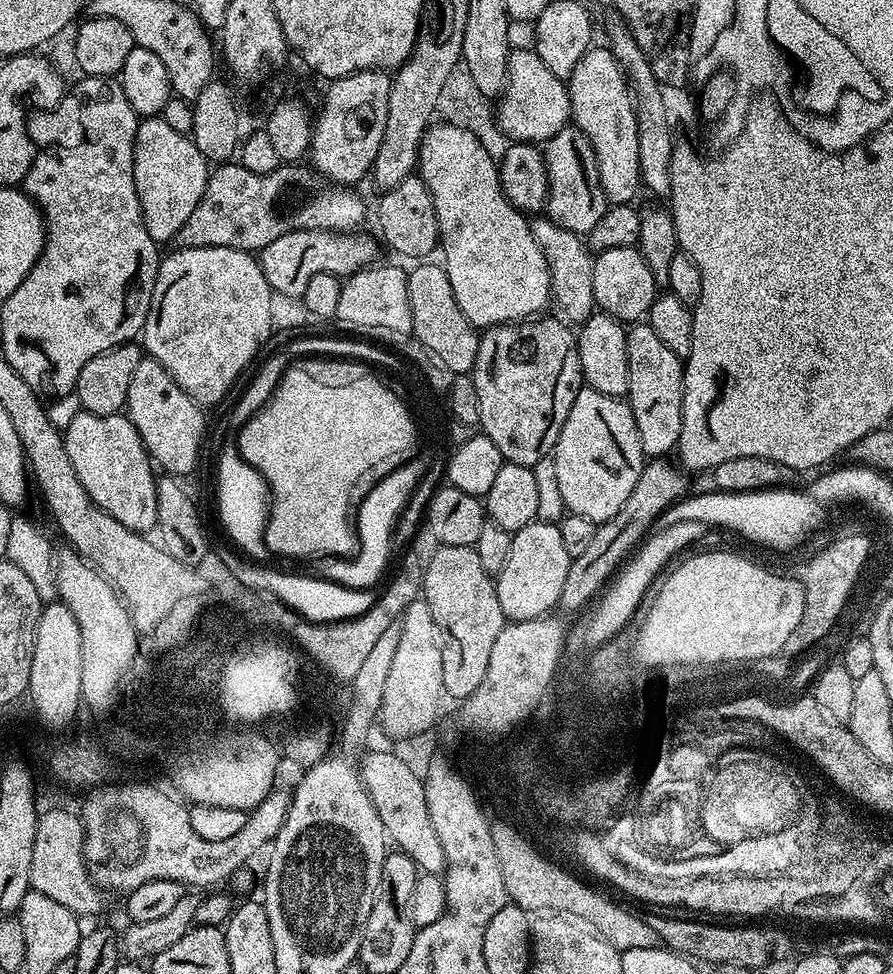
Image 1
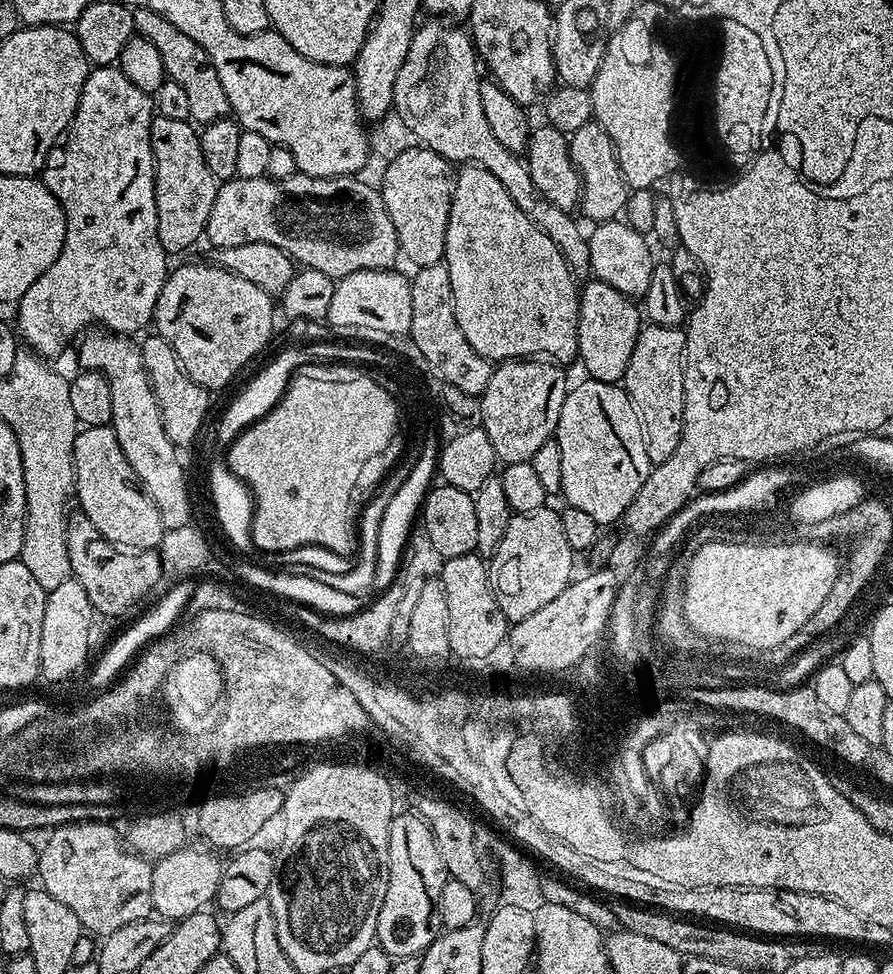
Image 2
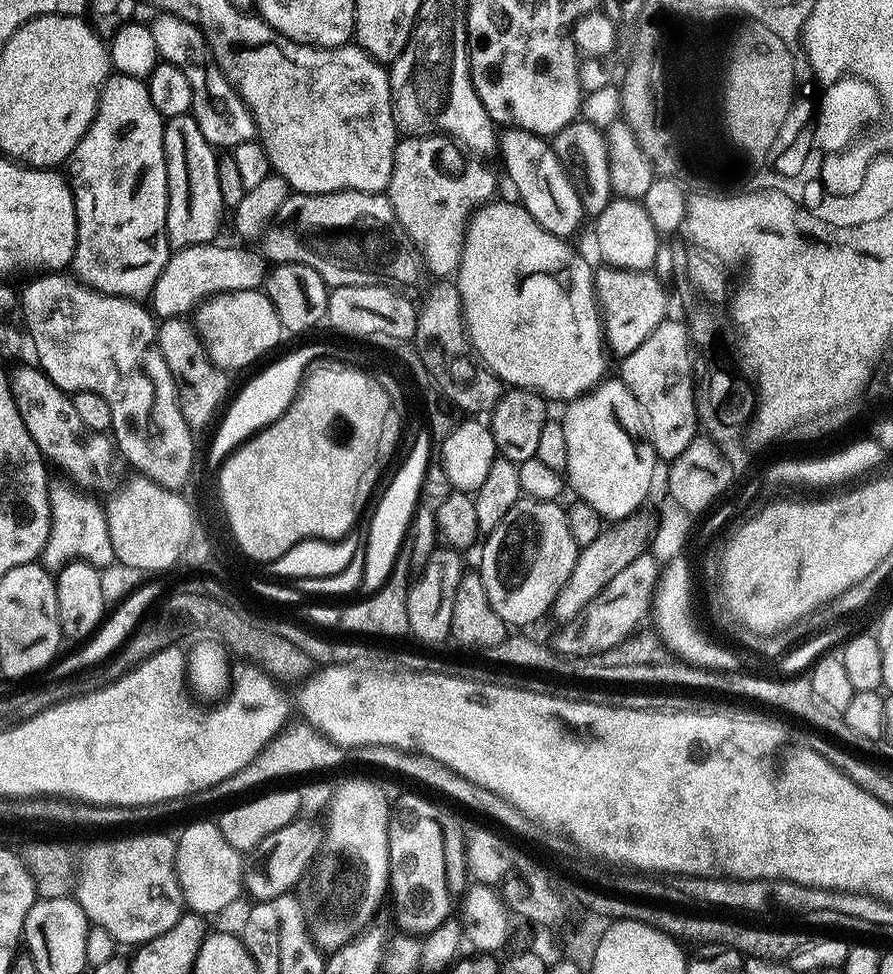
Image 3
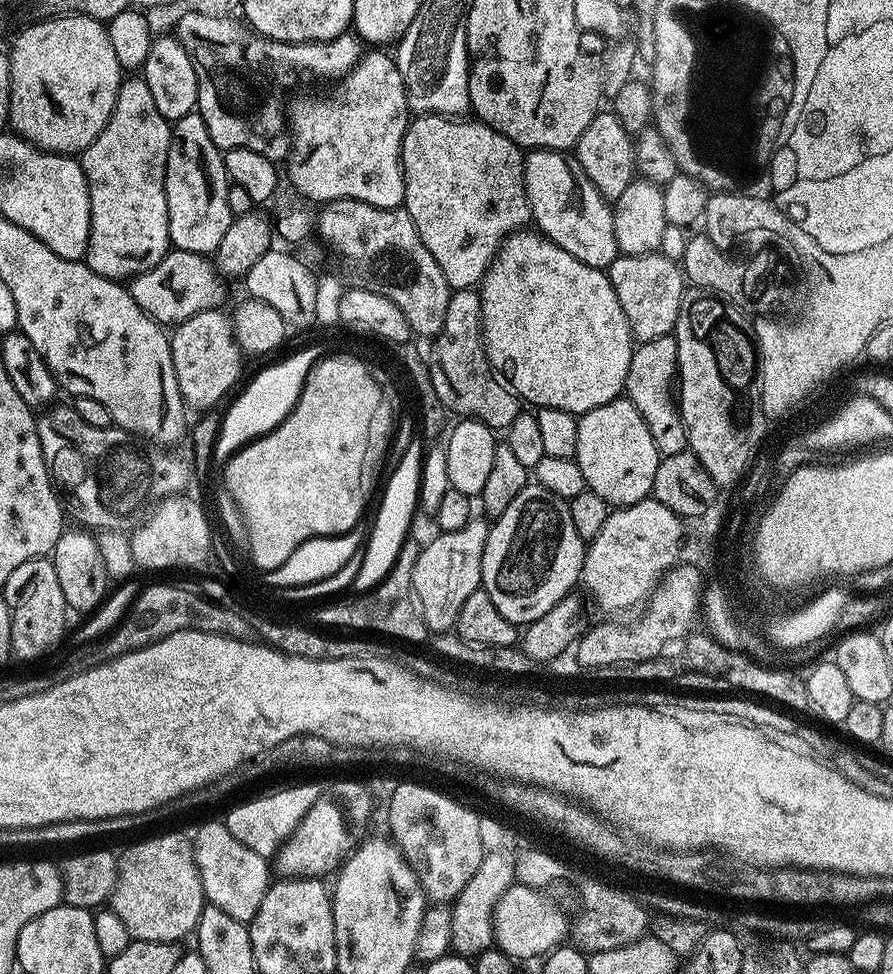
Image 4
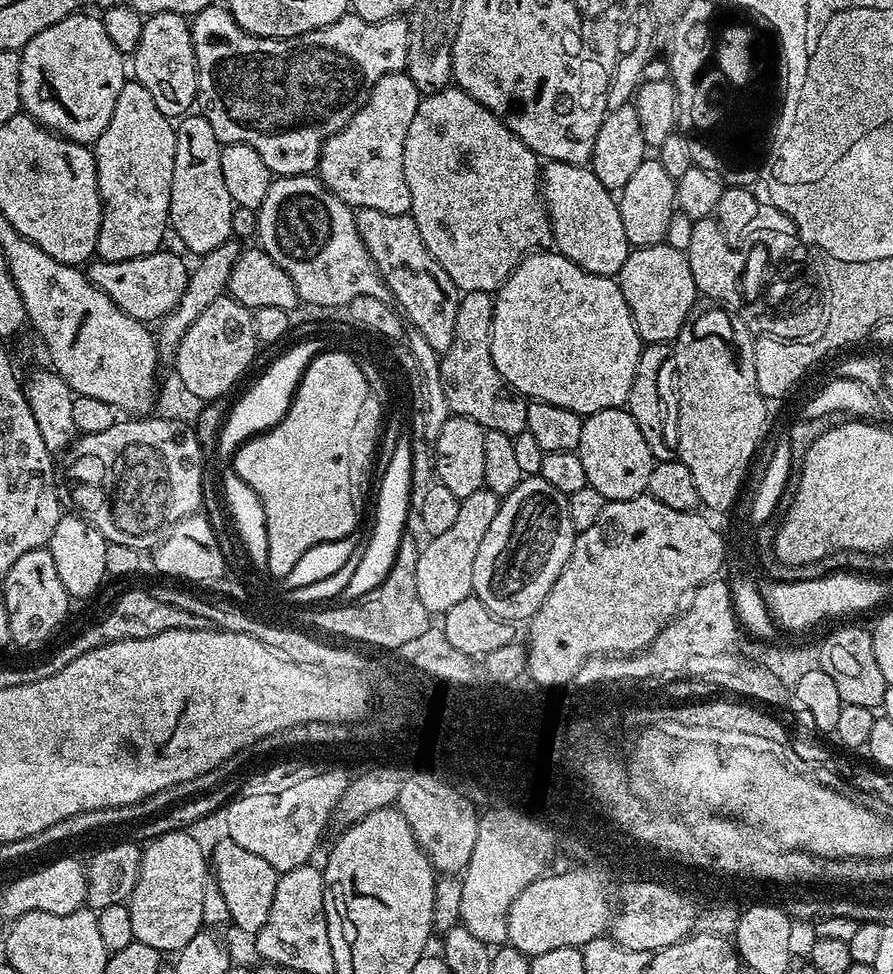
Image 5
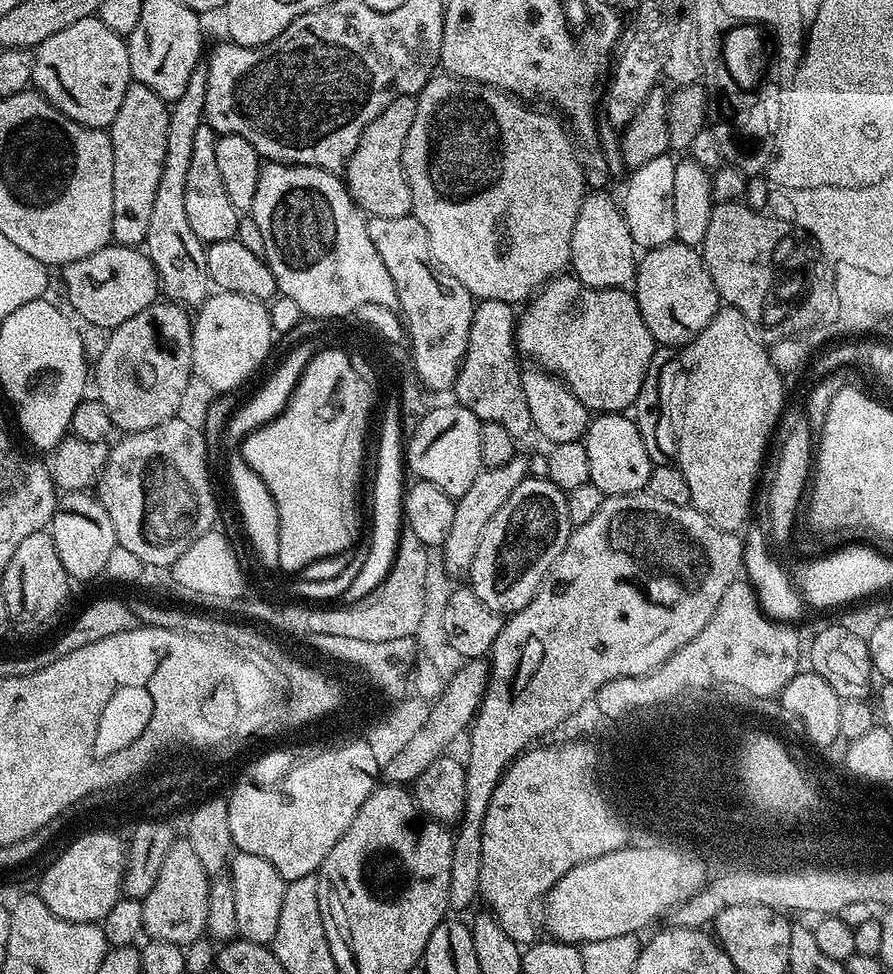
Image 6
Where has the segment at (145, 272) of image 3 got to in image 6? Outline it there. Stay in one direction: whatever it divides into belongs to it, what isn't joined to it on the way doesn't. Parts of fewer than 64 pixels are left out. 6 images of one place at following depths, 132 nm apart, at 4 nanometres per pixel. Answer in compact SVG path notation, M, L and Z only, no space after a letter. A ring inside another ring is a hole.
M135 82L128 85L126 98L114 118L110 129L114 146L114 218L112 240L128 248L143 245L146 230L150 226L150 213L154 207L154 190L158 190L158 178L162 178L162 162L166 158L166 130L168 129L169 105L154 90Z

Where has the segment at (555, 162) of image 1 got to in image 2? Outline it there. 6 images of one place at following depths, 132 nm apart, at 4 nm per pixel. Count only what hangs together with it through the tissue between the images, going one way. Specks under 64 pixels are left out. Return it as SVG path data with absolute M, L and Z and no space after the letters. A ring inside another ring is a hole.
M595 122L586 126L578 126L578 130L570 133L568 142L570 158L580 171L580 207L579 211L591 222L615 220L625 211L630 189L618 164L614 142L606 130Z

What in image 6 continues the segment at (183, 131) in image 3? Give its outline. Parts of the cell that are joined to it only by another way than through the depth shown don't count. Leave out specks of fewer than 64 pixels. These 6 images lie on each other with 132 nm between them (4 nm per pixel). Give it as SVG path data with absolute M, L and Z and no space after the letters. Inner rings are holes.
M207 122L198 126L194 134L194 151L190 154L190 171L186 177L186 218L194 234L198 234L205 245L233 239L241 218L241 213L237 212L222 186L222 177L214 158L217 135Z

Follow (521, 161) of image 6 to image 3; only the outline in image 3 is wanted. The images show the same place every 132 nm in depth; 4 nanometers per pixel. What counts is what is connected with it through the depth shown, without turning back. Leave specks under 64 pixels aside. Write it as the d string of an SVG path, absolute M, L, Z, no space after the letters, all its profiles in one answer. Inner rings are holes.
M443 134L404 136L396 145L394 166L386 195L402 230L406 230L410 242L420 253L423 267L427 271L429 268L436 278L451 277L460 267L464 232L468 228L468 221L474 209L491 201L497 195L496 178L482 164L485 163L479 159L469 158L461 145Z

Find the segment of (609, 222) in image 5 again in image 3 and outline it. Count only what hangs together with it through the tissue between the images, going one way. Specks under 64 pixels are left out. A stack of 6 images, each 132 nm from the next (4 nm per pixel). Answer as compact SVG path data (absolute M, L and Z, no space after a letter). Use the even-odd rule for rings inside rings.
M505 127L498 136L498 157L504 163L504 172L516 187L519 203L550 234L572 238L586 220L584 207L566 174L558 162L552 145L543 136L523 132L520 128Z

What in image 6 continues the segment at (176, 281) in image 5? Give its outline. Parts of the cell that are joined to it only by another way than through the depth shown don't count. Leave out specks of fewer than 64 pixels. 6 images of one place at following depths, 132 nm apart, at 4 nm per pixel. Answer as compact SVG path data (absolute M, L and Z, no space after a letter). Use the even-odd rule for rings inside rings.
M110 242L102 250L94 250L94 254L78 258L78 262L63 265L62 272L64 292L68 295L67 307L86 323L103 330L122 326L122 322L134 318L134 314L146 310L146 306L157 303L161 295L154 262L150 262L148 255L139 247L128 248L124 244Z

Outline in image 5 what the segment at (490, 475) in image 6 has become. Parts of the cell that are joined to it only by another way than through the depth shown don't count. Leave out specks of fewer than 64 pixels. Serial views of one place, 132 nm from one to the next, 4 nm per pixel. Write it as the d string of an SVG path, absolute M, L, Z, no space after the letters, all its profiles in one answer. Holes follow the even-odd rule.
M482 487L474 494L463 497L458 510L458 519L450 530L431 537L420 550L418 558L418 598L422 598L422 606L426 606L429 614L442 614L462 602L462 598L473 595L474 558L478 555L478 546L482 546L482 538L486 538L486 530L490 530L490 522L494 522L494 514L498 514L501 497L496 496L489 488Z

